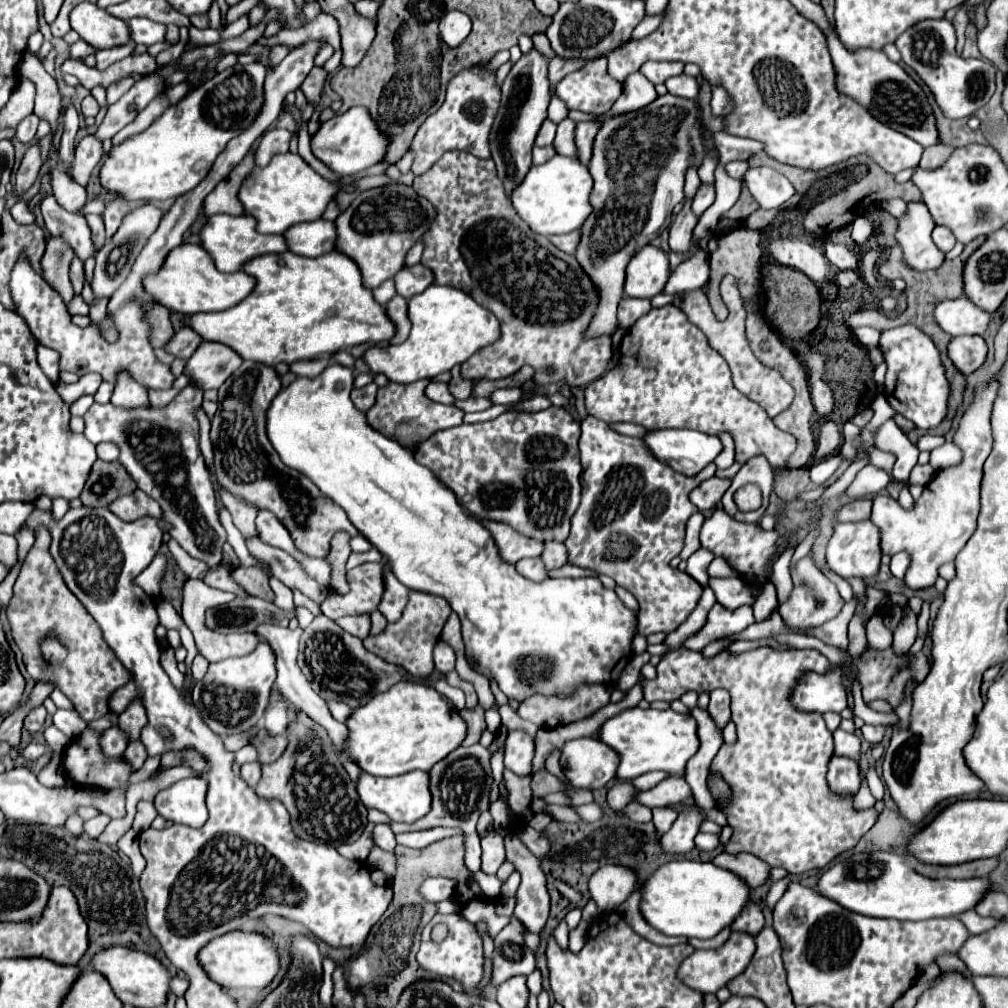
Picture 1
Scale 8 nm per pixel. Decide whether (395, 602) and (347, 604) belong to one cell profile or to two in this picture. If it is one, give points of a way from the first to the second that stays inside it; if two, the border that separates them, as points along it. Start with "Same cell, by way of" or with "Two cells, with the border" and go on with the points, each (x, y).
Two cells, with the border (378, 610), (379, 603), (381, 602), (381, 599), (383, 598), (383, 593), (385, 592), (384, 576), (387, 567)

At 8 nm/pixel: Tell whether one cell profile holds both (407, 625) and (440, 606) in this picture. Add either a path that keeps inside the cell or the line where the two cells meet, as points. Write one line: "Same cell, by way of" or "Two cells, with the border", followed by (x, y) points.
Same cell, by way of (421, 612)

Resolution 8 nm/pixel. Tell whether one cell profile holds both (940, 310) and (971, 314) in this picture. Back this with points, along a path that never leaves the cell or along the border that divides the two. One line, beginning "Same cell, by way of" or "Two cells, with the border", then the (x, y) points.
Same cell, by way of (955, 315)

